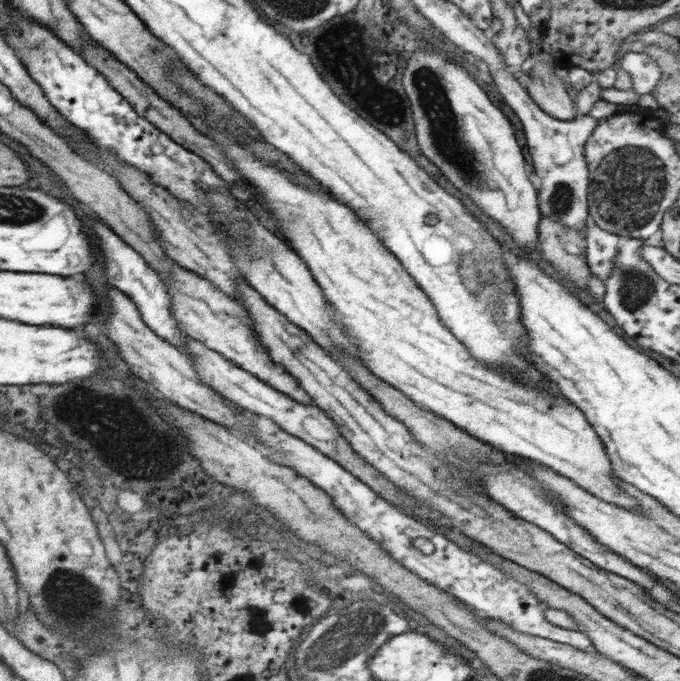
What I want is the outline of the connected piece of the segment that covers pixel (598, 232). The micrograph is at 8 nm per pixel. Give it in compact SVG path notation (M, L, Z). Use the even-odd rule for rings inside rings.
M589 219L586 224L583 236L587 242L587 263L589 270L604 282L614 269L615 258L619 253L620 237L611 232L602 230Z

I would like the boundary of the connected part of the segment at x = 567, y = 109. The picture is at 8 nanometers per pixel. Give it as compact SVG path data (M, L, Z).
M548 63L536 65L536 67L530 70L531 79L526 89L528 94L532 97L532 100L546 114L550 114L550 117L560 121L573 120L576 117L576 111L574 111L572 99L570 99L563 81L554 74L554 69L555 67L550 67Z

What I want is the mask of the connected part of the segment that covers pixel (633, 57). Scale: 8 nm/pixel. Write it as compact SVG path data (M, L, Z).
M644 52L622 54L615 67L620 67L630 74L632 89L638 94L651 93L662 76L658 63Z

